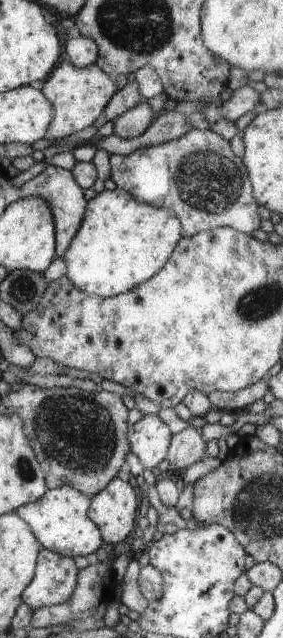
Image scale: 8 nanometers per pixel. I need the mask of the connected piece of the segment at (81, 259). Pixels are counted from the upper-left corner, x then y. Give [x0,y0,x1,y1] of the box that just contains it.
[62,186,183,298]

